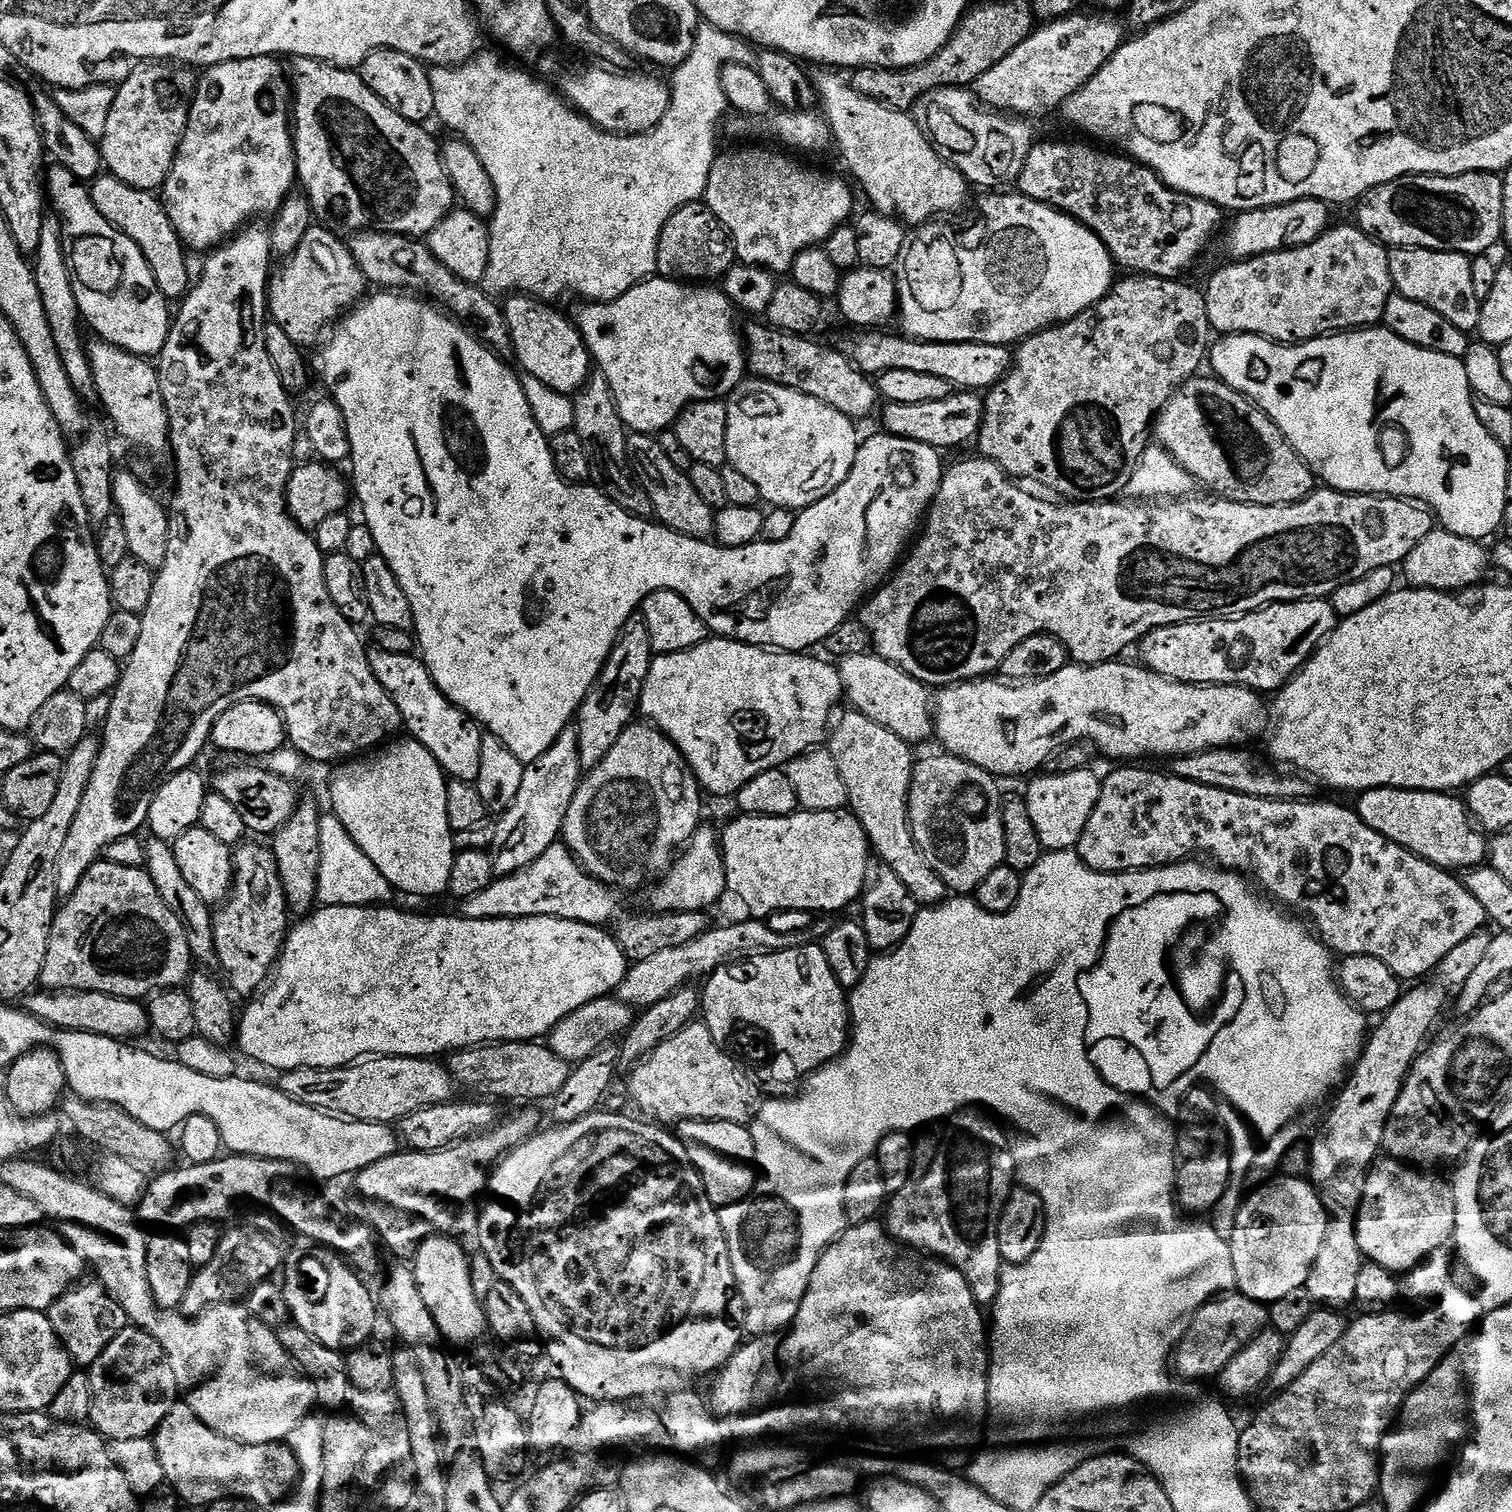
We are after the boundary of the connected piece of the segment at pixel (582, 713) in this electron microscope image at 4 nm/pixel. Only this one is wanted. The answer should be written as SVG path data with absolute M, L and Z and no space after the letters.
M638 610L630 618L626 618L626 626L614 642L608 661L602 666L594 686L590 686L582 706L576 711L574 727L578 734L581 769L590 770L598 766L598 762L602 762L606 754L610 754L614 742L622 738L622 730L626 730L633 723L638 712L642 686L646 686L646 674L650 674L653 659L646 618L643 611Z

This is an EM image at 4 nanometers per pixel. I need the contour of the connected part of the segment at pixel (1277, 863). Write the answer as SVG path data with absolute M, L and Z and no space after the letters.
M1120 766L1117 767L1120 768L1117 772L1103 777L1100 785L1100 797L1090 814L1090 822L1086 822L1086 830L1082 830L1082 838L1078 838L1074 849L1076 855L1080 857L1080 861L1090 870L1095 872L1136 872L1140 868L1162 868L1166 864L1179 864L1189 858L1203 857L1200 855L1203 852L1208 852L1207 859L1217 865L1231 866L1233 869L1243 870L1245 873L1253 872L1257 880L1255 883L1257 885L1260 883L1265 888L1263 891L1273 901L1287 906L1297 917L1307 918L1315 935L1323 940L1333 953L1339 954L1341 957L1373 956L1378 958L1382 962L1386 962L1386 966L1390 966L1390 970L1394 970L1394 974L1404 982L1416 982L1427 977L1424 976L1427 972L1435 973L1446 958L1446 954L1450 954L1450 950L1454 950L1454 946L1466 942L1466 938L1470 938L1470 934L1481 931L1489 923L1486 910L1482 910L1482 902L1478 902L1478 898L1474 898L1474 894L1470 894L1470 890L1464 885L1464 881L1459 875L1453 874L1449 869L1431 864L1430 861L1424 860L1410 850L1399 848L1394 842L1390 842L1382 834L1378 834L1378 830L1370 830L1370 826L1366 826L1366 822L1362 822L1360 815L1351 807L1343 808L1340 804L1331 804L1328 800L1316 800L1317 798L1271 800L1270 798L1247 796L1230 790L1202 786L1193 780L1178 778L1167 771L1164 771L1165 773L1151 772L1148 768L1136 767L1140 766Z

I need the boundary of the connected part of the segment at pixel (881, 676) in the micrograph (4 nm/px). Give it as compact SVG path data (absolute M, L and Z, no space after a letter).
M871 651L841 656L838 667L844 696L855 711L878 722L878 726L886 726L886 730L894 730L894 734L898 734L898 738L905 740L909 746L917 746L927 736L933 735L934 704L930 699L929 685Z

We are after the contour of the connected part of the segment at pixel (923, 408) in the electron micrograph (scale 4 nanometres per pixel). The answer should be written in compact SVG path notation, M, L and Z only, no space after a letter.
M972 390L957 391L938 402L914 402L913 404L888 402L883 405L883 408L883 431L887 435L901 436L941 450L956 448L959 444L966 443L971 436L973 439L979 433L980 423L984 417L984 401Z

